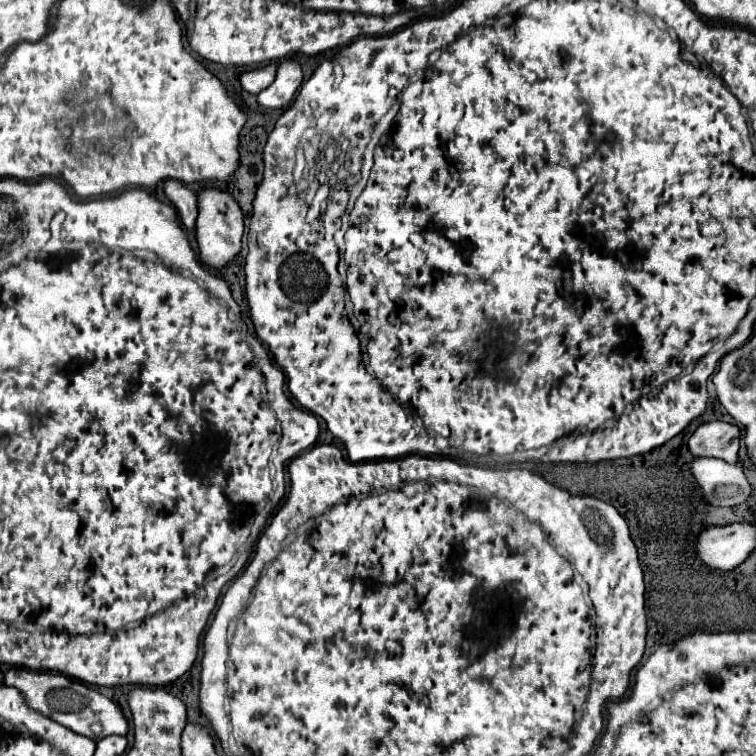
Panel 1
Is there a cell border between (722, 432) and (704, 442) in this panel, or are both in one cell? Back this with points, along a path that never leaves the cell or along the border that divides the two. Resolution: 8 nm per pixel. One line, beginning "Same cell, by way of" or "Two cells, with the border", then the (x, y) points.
Same cell, by way of (712, 437)

